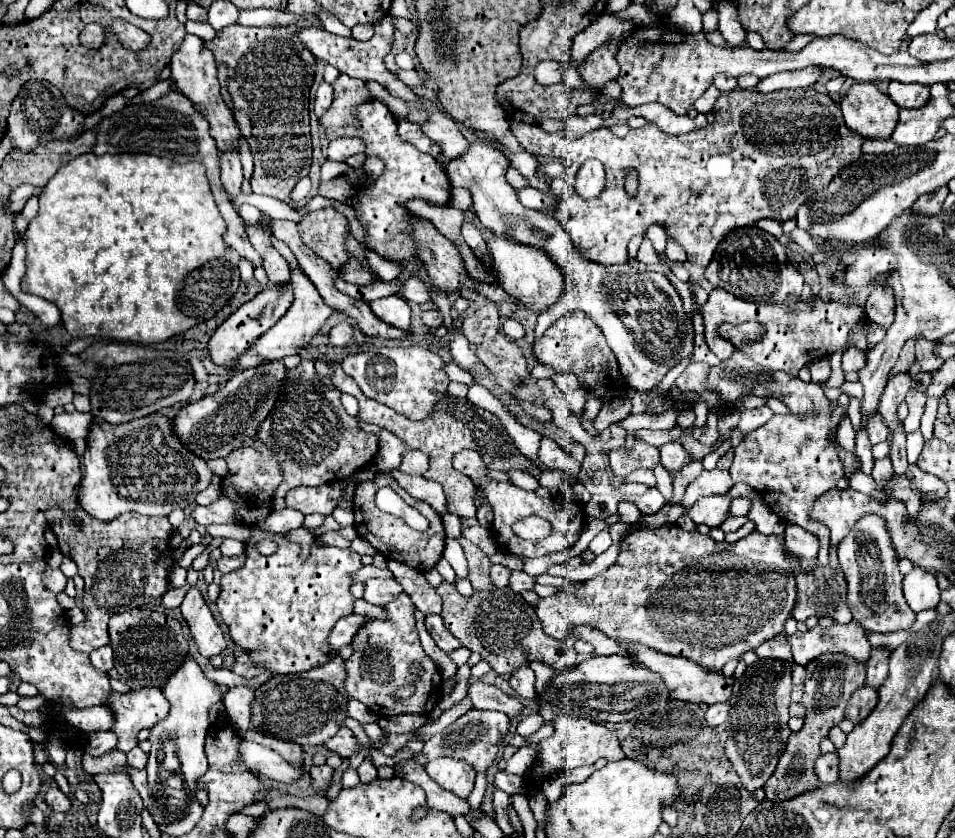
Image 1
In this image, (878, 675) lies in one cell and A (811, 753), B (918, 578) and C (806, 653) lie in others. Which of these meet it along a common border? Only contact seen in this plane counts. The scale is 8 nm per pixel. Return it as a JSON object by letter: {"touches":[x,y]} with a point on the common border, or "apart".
{"A":{"touches":[866,674]},"B":"apart","C":{"touches":[869,656]}}

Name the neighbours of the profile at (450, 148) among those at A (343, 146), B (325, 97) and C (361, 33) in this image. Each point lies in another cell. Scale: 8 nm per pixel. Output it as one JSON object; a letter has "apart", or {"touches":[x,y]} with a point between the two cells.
{"A":"apart","B":"apart","C":"apart"}

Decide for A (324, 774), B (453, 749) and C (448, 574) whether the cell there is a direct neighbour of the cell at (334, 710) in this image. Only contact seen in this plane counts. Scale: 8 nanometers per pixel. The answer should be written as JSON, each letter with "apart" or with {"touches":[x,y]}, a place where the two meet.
{"A":"apart","B":"apart","C":"apart"}

